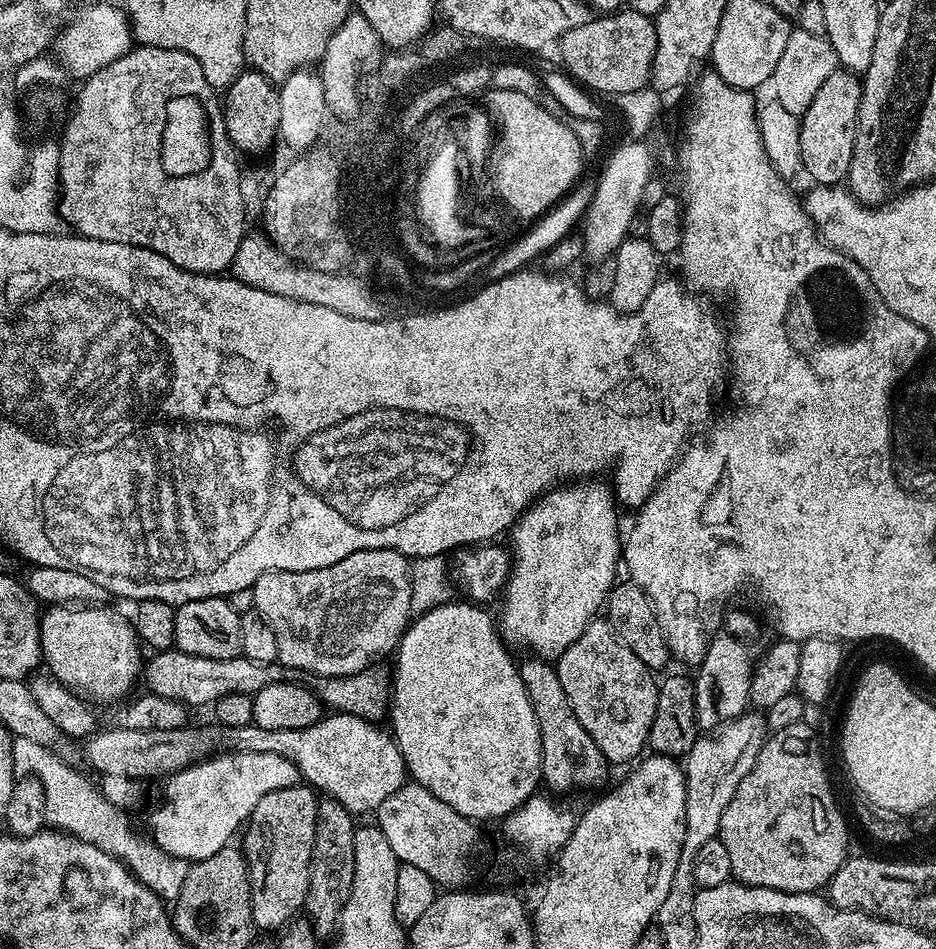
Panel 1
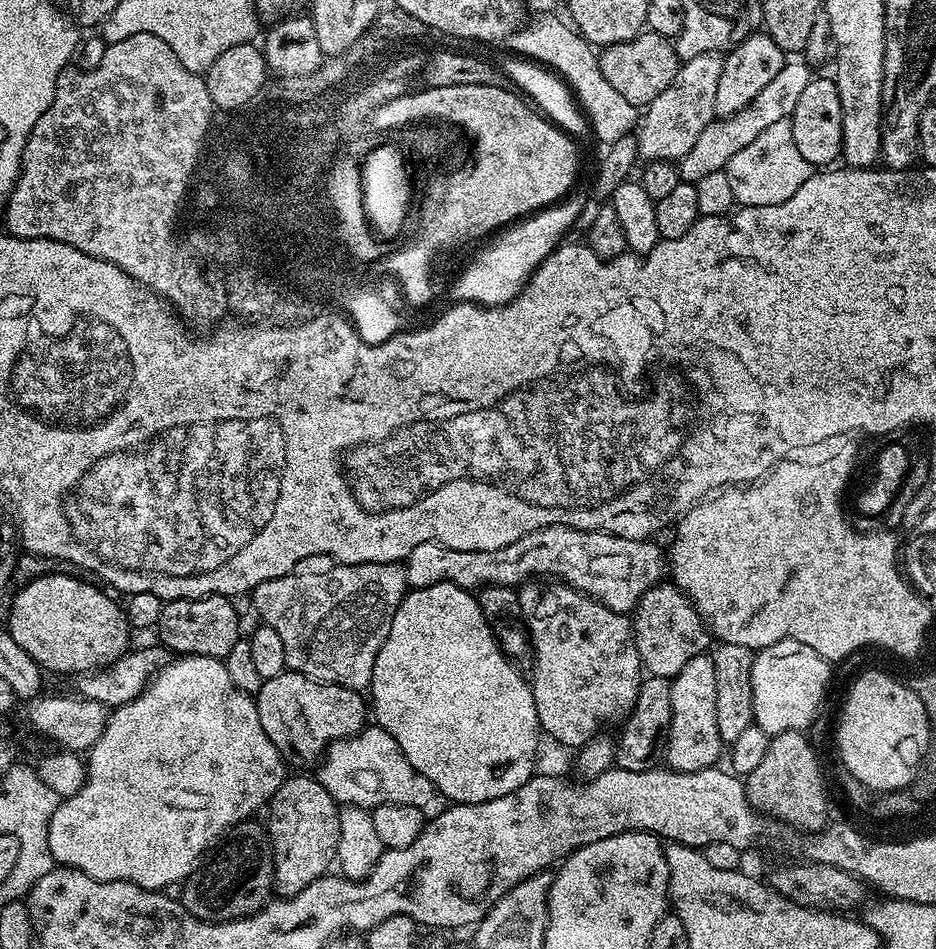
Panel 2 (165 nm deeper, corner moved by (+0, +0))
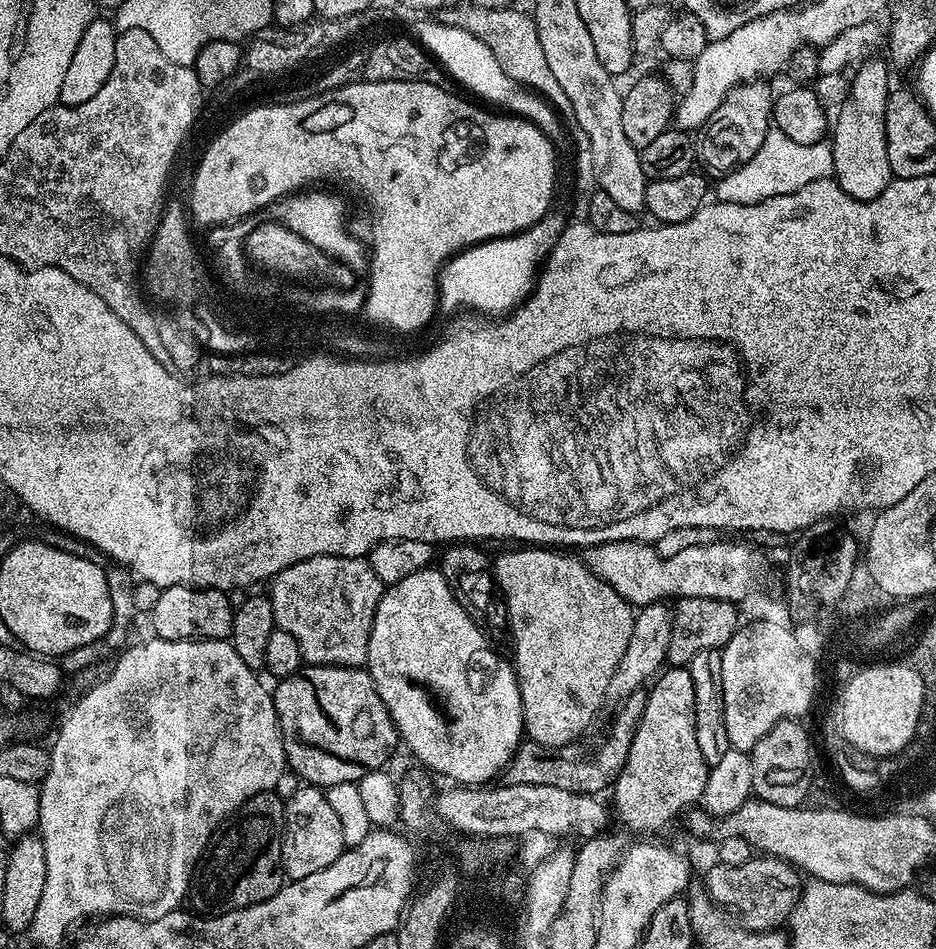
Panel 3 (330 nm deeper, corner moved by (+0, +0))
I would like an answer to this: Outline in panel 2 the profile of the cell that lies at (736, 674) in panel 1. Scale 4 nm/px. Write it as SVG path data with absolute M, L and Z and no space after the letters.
M711 655L695 656L682 666L678 675L671 677L672 694L670 704L672 717L666 741L666 764L673 772L697 772L713 767L720 756L722 741L718 734L718 678L714 678L714 662Z

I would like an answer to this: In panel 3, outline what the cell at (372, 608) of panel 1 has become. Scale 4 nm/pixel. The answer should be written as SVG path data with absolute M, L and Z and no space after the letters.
M306 558L273 576L270 587L274 622L298 641L305 665L337 664L343 668L367 665L370 626L374 626L374 610L378 610L380 595L386 587L367 559Z

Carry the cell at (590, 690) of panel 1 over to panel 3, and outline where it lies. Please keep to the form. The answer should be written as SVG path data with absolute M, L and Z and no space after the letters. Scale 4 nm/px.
M516 546L513 552L504 552L494 560L494 575L499 595L504 595L502 608L508 611L508 624L512 627L512 648L516 651L514 667L518 690L522 694L524 734L527 739L547 748L561 748L575 744L580 735L592 724L600 704L605 703L606 686L626 645L634 626L634 608L627 604L602 578L595 576L584 565L579 555L557 550L552 546Z

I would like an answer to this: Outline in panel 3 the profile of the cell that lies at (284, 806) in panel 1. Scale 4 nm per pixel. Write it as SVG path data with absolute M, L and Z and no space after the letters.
M300 786L292 797L289 795L285 799L282 862L288 880L301 880L310 874L318 874L318 870L326 870L326 866L330 866L330 862L337 860L345 851L342 825L338 823L338 814L334 814L325 789Z

